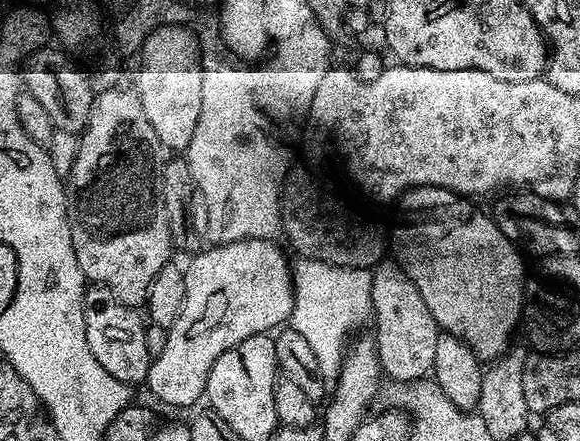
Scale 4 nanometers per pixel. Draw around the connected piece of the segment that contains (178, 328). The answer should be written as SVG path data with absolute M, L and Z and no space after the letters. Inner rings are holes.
M270 238L225 242L211 248L215 250L201 251L191 263L186 263L183 272L183 307L177 320L173 320L173 324L167 327L165 348L161 348L161 352L151 363L146 389L151 389L161 401L168 402L171 406L191 406L198 398L200 401L206 395L209 368L213 368L221 352L229 352L229 348L241 344L241 340L249 340L249 336L274 331L290 319L295 303L293 266L287 263L287 258L283 255L284 247L274 246L275 244Z

